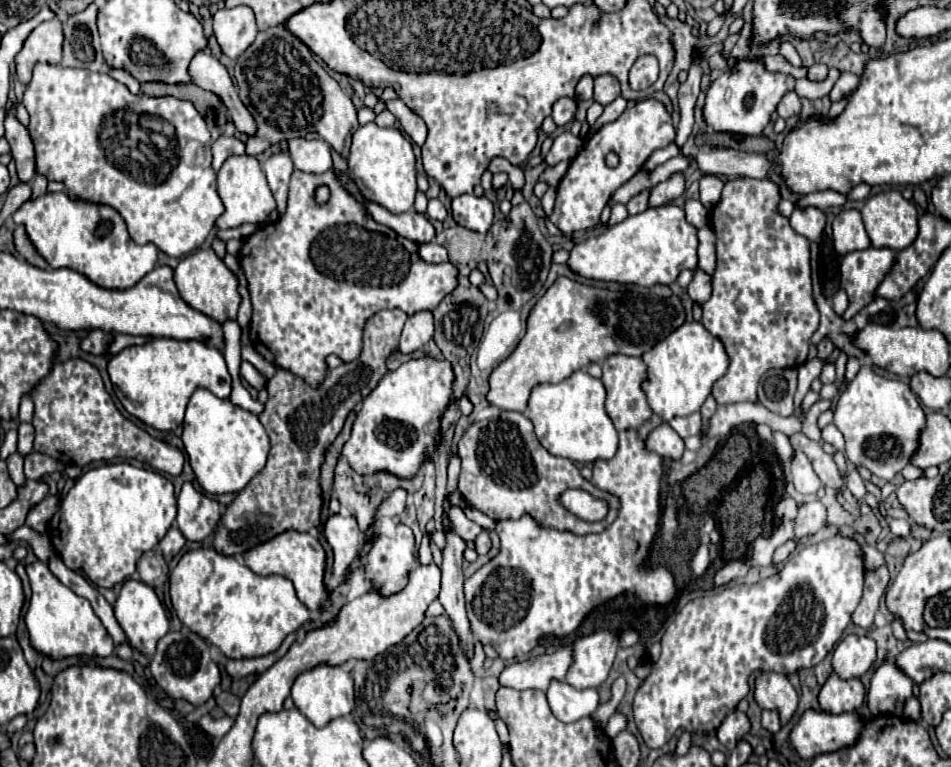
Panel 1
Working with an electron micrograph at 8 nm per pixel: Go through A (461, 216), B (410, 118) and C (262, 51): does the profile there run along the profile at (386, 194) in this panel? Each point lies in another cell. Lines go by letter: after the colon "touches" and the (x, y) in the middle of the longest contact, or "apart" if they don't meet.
A: apart
B: touches (406, 135)
C: touches (351, 142)

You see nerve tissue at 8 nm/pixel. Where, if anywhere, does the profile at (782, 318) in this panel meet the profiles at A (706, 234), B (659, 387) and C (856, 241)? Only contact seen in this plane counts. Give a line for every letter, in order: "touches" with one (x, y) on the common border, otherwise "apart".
A: touches (715, 247)
B: touches (724, 350)
C: apart

